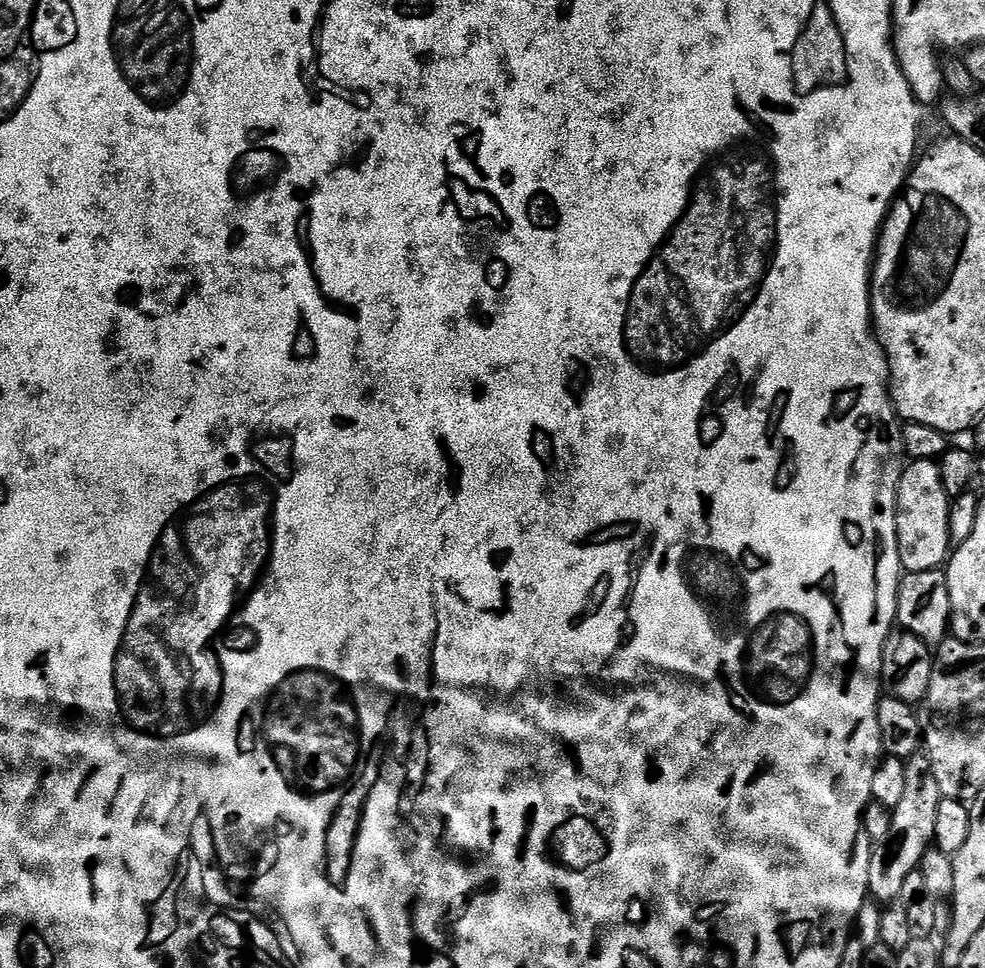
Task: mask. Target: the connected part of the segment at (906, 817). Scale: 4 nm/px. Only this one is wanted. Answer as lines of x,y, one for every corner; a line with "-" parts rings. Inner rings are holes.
913,758
906,764
906,786
902,790
902,802
898,802
896,808
891,809
892,821
890,822
890,834
886,834
886,842
876,844
872,848
870,858
870,878
868,879
868,891
871,899
877,902
896,902
900,900
902,886
906,883
906,874
917,871
922,862
922,854
926,854
934,844
934,821
938,815
938,802
942,799
934,778
926,771
923,759

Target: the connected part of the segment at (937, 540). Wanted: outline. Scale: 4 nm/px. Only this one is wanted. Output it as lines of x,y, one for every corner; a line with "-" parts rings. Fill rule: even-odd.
914,460
905,467
896,491
896,533
900,566
905,573
940,570
953,551
950,538
952,500
942,486
940,465
935,460

